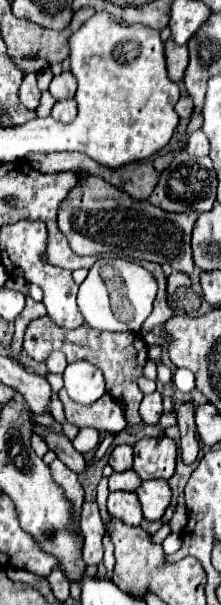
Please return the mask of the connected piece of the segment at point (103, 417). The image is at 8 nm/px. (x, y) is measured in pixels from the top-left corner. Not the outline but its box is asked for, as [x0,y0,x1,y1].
[59,389,127,433]

